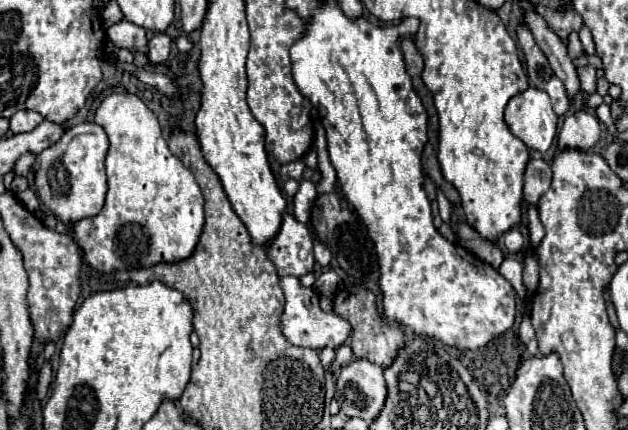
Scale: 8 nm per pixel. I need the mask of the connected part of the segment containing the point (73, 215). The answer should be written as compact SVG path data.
M83 122L71 126L63 132L59 142L43 150L37 156L39 170L35 172L35 192L41 204L51 210L61 222L79 222L83 218L93 218L103 210L107 196L107 176L105 176L105 154L109 148L107 134L101 126L93 122Z

